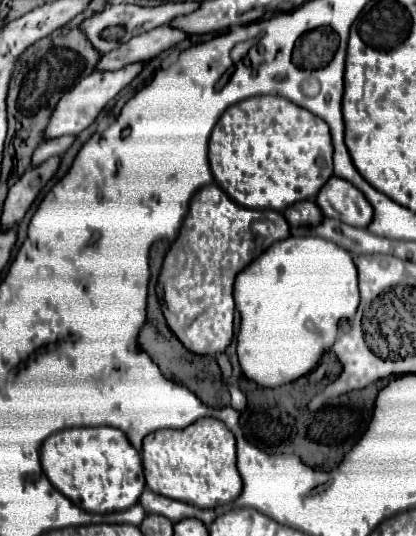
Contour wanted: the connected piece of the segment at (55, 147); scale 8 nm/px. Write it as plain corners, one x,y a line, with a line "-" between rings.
64,135
64,137
56,137
56,139
46,139
44,143
38,145
38,149
34,151
32,155
32,165
40,165
42,161
46,161
48,157
52,155
62,155
72,143
74,143
76,137
72,135

